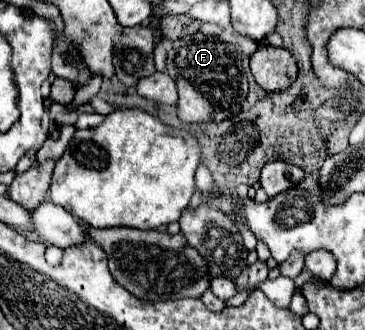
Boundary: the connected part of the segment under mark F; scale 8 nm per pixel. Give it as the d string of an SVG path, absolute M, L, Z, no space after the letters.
M202 32L182 36L172 42L166 66L178 84L178 118L182 122L220 122L240 112L248 94L248 80L234 44Z

